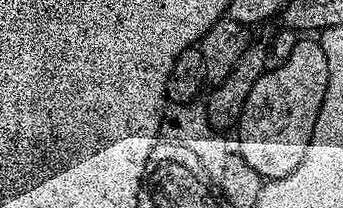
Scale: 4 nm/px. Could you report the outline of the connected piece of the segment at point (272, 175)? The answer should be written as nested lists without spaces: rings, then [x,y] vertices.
[[[312,37],[297,38],[290,57],[269,66],[258,81],[254,81],[254,89],[250,89],[250,97],[246,97],[234,134],[240,142],[239,155],[265,181],[286,177],[286,173],[294,173],[294,169],[302,165],[306,145],[312,140],[314,125],[326,97],[327,84],[326,53]]]

